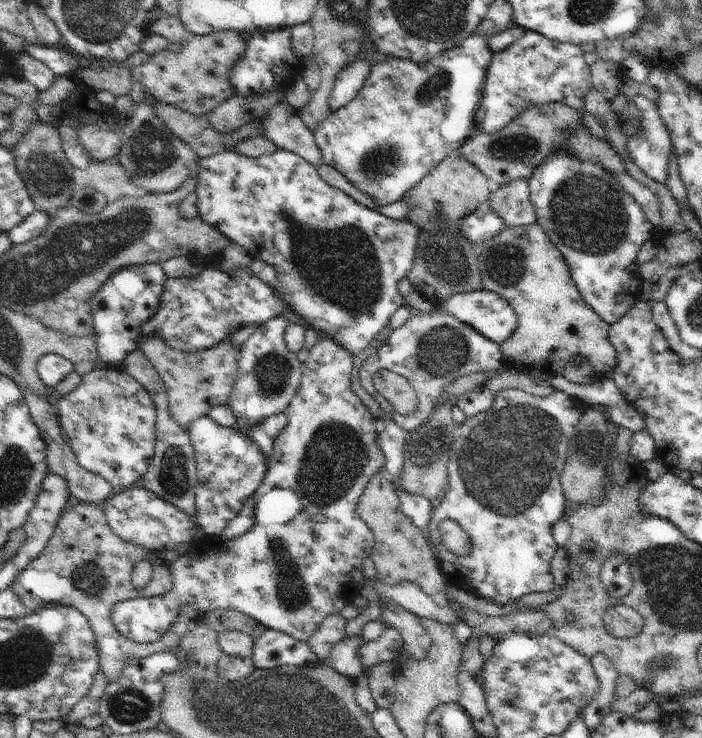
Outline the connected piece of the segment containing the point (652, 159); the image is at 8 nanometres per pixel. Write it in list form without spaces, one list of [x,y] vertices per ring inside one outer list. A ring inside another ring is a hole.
[[[635,96],[633,100],[640,112],[640,128],[638,135],[628,139],[626,150],[630,152],[630,158],[638,170],[656,182],[666,184],[669,159],[674,154],[668,129],[658,114],[656,101],[644,96]]]

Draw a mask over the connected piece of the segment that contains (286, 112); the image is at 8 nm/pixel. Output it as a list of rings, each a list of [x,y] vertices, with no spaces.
[[[288,101],[278,102],[261,120],[263,134],[278,148],[304,158],[314,166],[323,165],[324,160],[313,133]]]

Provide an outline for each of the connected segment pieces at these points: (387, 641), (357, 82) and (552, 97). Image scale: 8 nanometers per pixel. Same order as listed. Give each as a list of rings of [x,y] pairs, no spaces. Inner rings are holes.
[[[385,628],[377,640],[363,643],[357,649],[358,658],[366,672],[386,661],[394,662],[401,653],[404,641],[395,628]]]
[[[358,59],[338,74],[328,104],[332,113],[345,107],[362,90],[366,78],[370,76],[370,70],[372,65],[369,62]]]
[[[526,29],[516,42],[492,55],[481,102],[486,108],[486,117],[478,130],[496,134],[528,106],[544,106],[548,102],[562,102],[570,108],[582,110],[585,96],[592,87],[591,66],[584,61],[581,46],[558,42]]]

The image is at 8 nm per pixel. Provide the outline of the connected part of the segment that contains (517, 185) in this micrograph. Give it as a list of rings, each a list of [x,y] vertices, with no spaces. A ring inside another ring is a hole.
[[[516,179],[512,180],[512,182],[508,182],[508,184],[505,184],[504,186],[498,187],[495,192],[492,192],[490,196],[488,196],[486,206],[488,206],[498,218],[504,220],[506,228],[526,226],[537,222],[535,206],[532,204],[530,197],[531,192],[528,182],[526,180]]]

